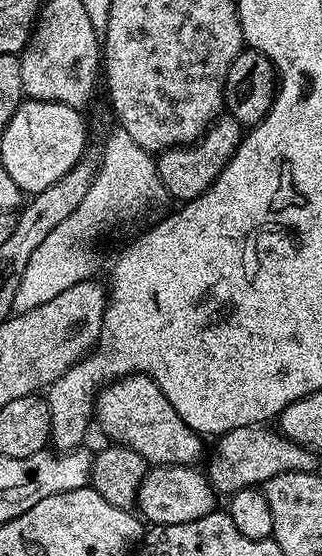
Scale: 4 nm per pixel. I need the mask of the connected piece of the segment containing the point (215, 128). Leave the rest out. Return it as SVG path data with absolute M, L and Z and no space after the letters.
M222 115L210 126L205 136L192 145L164 150L156 158L158 177L164 185L164 192L173 196L177 203L193 201L201 197L215 183L218 175L227 167L235 155L243 136L243 126L233 117Z

